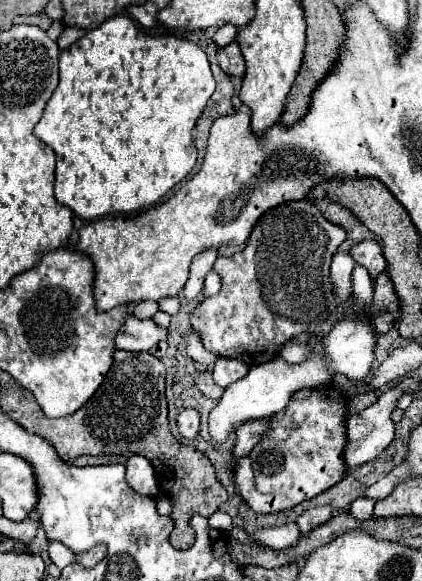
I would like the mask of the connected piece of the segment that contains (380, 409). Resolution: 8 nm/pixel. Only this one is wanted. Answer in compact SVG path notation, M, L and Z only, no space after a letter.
M391 386L387 392L383 392L375 404L365 408L359 414L349 416L347 420L347 446L345 446L345 464L347 470L353 470L359 464L365 464L369 460L375 460L393 440L395 436L395 422L391 420L391 412L395 410L397 400L403 396L403 390L399 386Z

